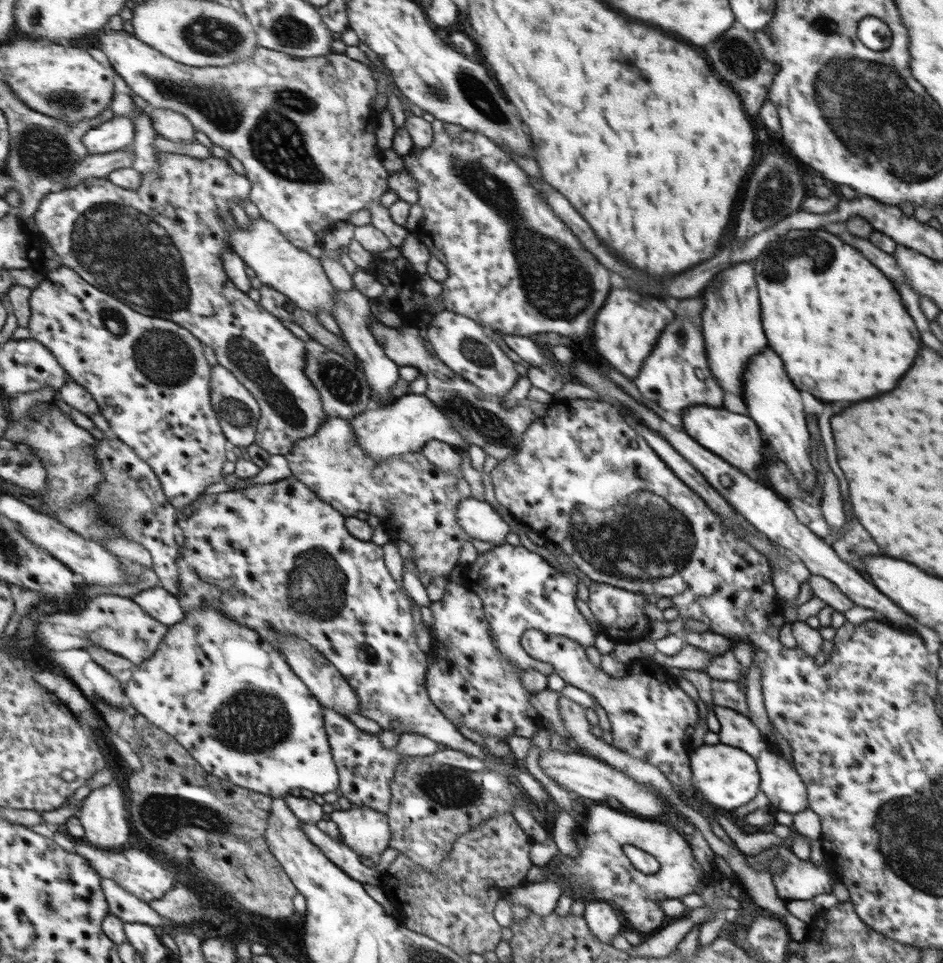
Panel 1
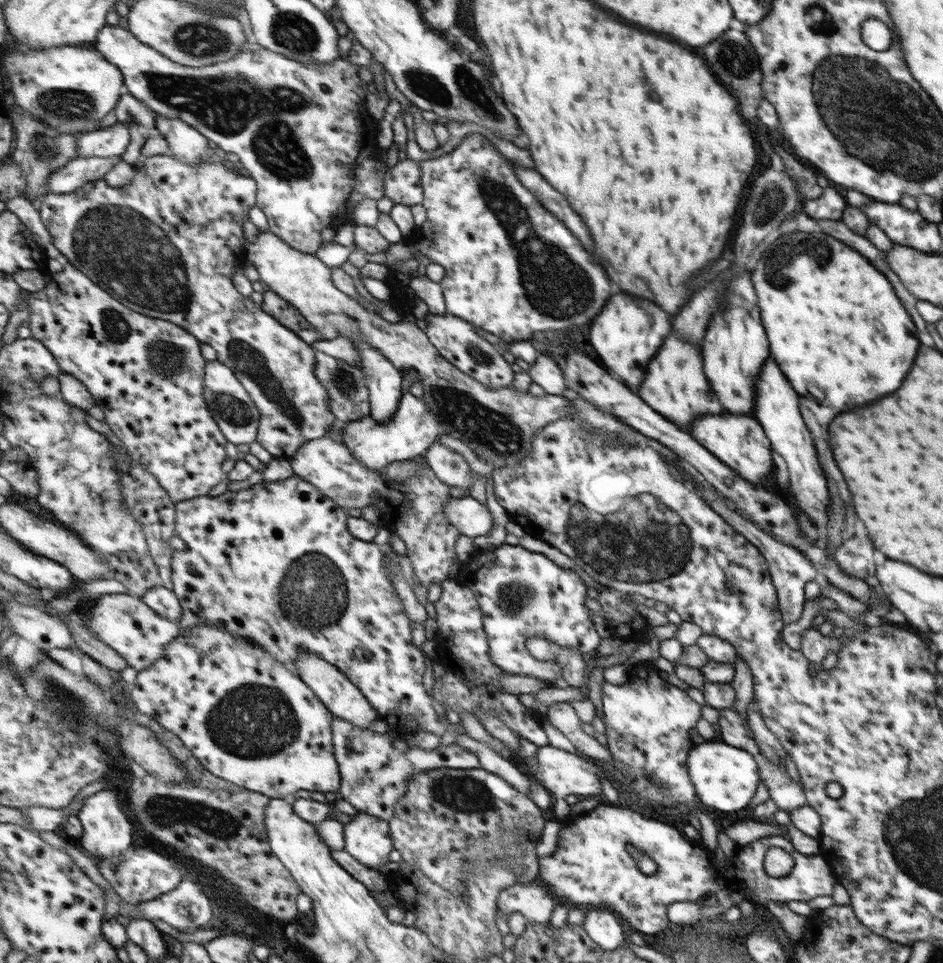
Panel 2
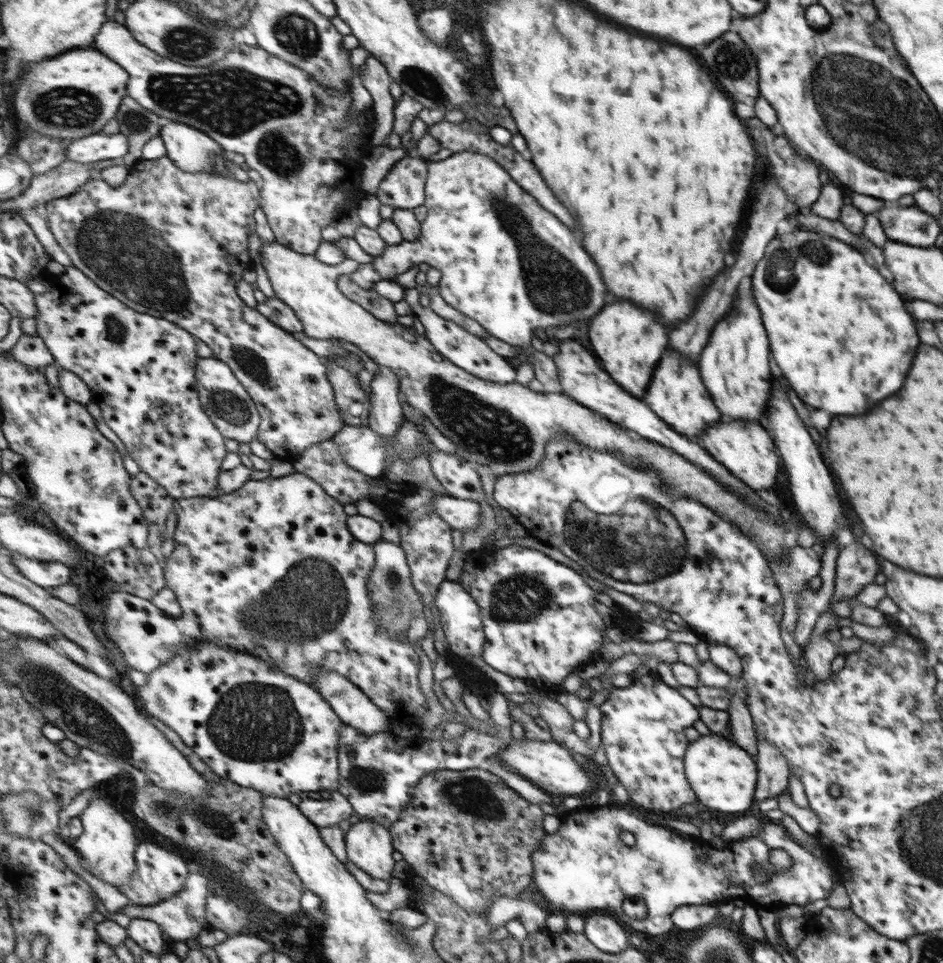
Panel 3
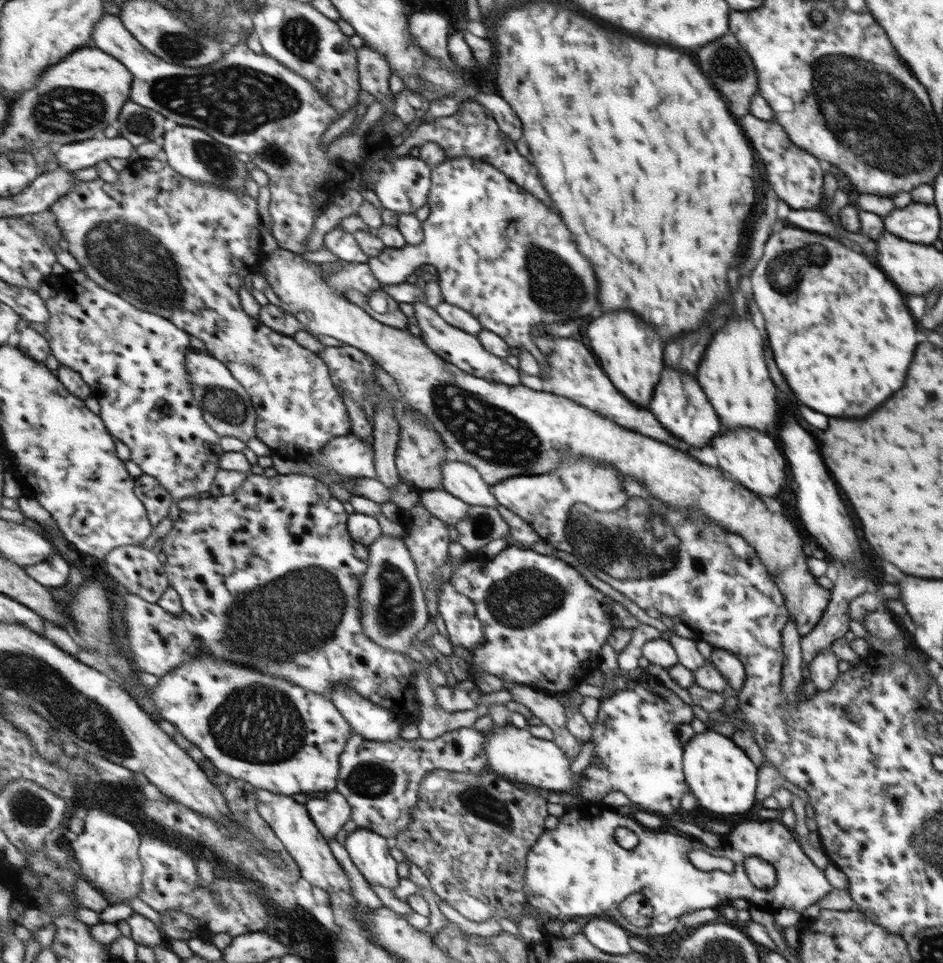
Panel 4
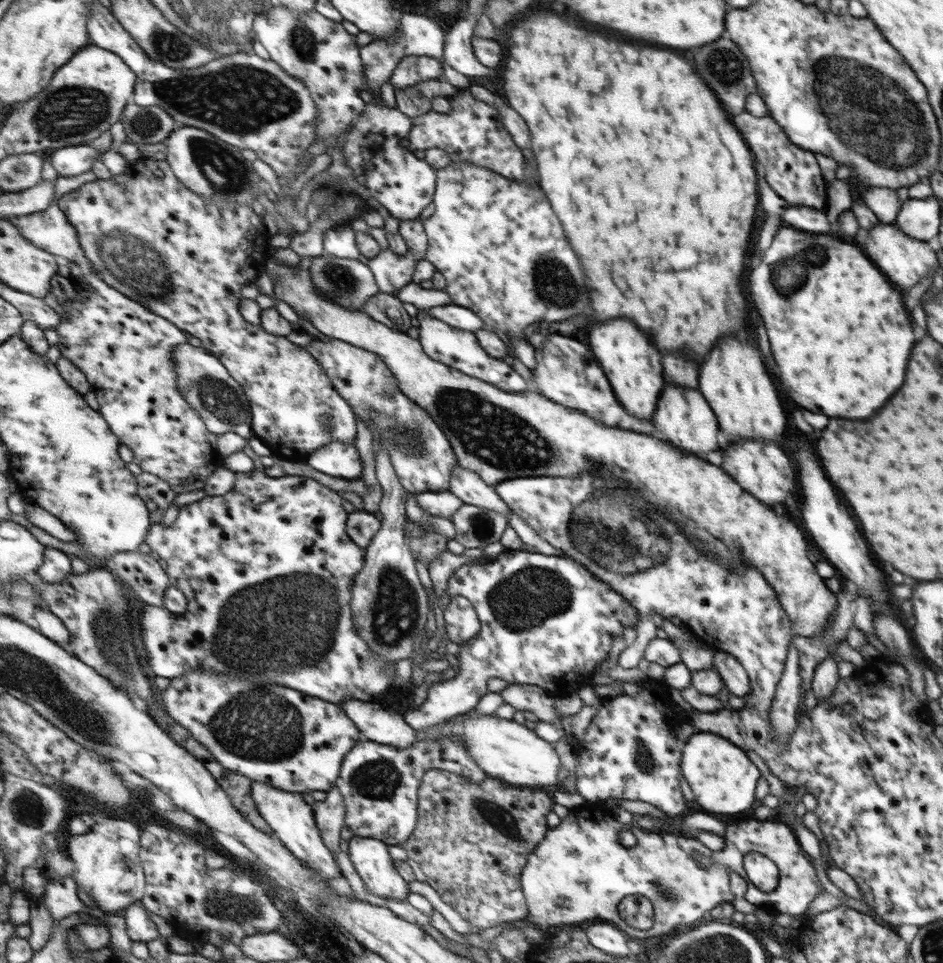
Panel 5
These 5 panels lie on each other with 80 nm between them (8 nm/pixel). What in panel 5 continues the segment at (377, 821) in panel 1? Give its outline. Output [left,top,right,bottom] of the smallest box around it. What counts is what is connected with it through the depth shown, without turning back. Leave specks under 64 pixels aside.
[348,836,412,901]

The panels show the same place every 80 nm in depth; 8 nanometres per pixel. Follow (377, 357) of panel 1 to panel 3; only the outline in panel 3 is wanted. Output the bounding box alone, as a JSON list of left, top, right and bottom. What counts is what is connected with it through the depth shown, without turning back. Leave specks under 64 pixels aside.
[368,363,404,438]

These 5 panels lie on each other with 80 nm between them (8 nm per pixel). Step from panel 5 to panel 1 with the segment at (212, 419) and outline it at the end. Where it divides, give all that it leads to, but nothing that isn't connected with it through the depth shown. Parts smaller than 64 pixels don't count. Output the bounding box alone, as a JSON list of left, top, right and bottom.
[212,362,262,447]

